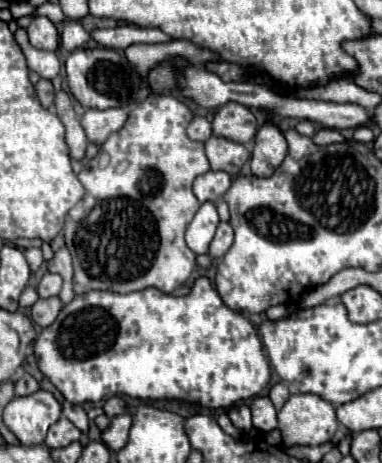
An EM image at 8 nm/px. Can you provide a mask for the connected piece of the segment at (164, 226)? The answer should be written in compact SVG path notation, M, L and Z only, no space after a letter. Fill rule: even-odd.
M149 94L129 114L123 130L111 134L105 144L101 144L99 154L83 162L79 180L85 186L85 198L69 210L63 230L67 248L73 256L75 294L87 294L91 290L127 294L149 286L171 294L191 276L197 260L183 240L187 224L199 210L199 206L195 208L191 184L197 174L211 170L203 144L187 138L187 126L191 120L193 112L175 96Z

